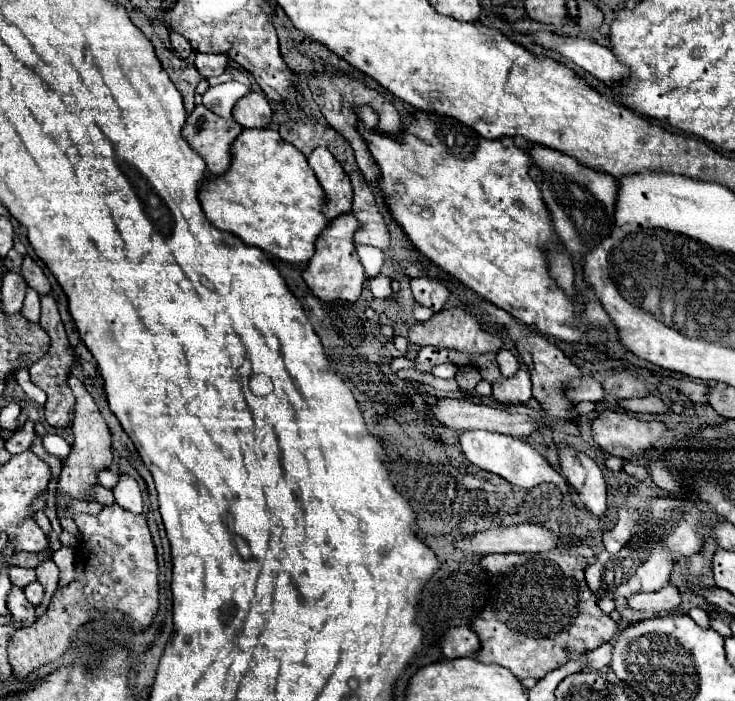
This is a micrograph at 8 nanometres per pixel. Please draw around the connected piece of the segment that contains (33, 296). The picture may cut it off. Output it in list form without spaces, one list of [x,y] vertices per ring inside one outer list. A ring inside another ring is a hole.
[[[27,288],[21,314],[23,314],[23,318],[27,318],[29,322],[39,322],[39,294],[37,294],[35,290],[31,290],[31,288]]]

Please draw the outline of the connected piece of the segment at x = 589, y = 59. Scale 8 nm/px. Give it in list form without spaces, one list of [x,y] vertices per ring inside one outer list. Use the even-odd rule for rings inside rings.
[[[545,30],[535,32],[531,38],[535,44],[547,50],[555,50],[563,54],[565,58],[573,60],[577,66],[591,72],[601,82],[617,84],[627,74],[625,66],[611,54],[611,50],[597,42],[585,40],[585,38],[565,38],[553,32],[545,32]]]

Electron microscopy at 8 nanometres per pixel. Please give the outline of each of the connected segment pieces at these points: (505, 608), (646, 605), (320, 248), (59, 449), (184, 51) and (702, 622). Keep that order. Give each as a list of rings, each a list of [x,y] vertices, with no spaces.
[[[575,542],[569,550],[555,548],[547,554],[489,554],[481,560],[481,566],[493,578],[493,600],[483,608],[483,612],[473,620],[473,628],[481,640],[481,650],[475,658],[485,664],[499,664],[509,668],[517,678],[537,678],[541,680],[547,672],[559,668],[569,660],[569,656],[595,650],[603,642],[609,642],[619,634],[619,624],[601,612],[597,598],[589,592],[585,584],[583,570],[595,562],[593,552]]]
[[[667,584],[659,592],[649,594],[633,594],[629,598],[629,606],[633,610],[643,610],[649,614],[661,614],[661,612],[675,612],[681,604],[681,594],[673,584]]]
[[[347,212],[347,214],[331,220],[327,230],[323,230],[321,236],[317,238],[315,254],[303,272],[303,280],[307,282],[307,286],[311,288],[311,292],[317,298],[321,298],[325,302],[333,302],[335,298],[355,302],[361,296],[367,274],[363,272],[363,268],[359,264],[359,256],[355,252],[355,242],[353,242],[353,232],[357,232],[359,228],[361,228],[359,220],[351,212]]]
[[[45,434],[45,436],[43,436],[43,446],[45,446],[45,450],[47,450],[51,456],[57,456],[59,460],[67,458],[69,452],[71,452],[71,444],[69,444],[65,438],[55,436],[55,434]]]
[[[171,32],[171,46],[181,58],[187,58],[191,54],[191,46],[189,46],[187,38],[183,38],[179,32]]]
[[[695,607],[689,610],[688,615],[702,628],[710,627],[709,615],[705,610]]]

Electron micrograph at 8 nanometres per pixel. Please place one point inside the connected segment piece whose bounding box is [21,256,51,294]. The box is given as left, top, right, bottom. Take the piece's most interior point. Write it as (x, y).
(31, 272)

